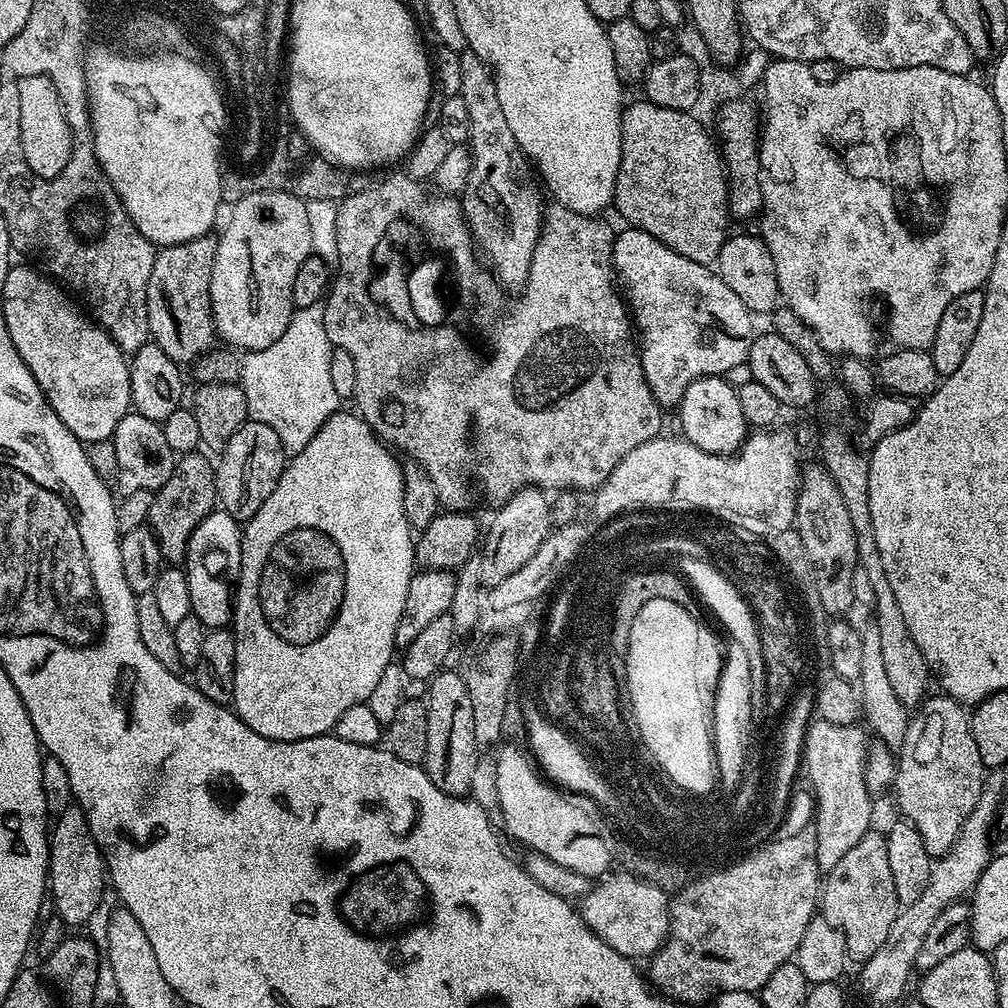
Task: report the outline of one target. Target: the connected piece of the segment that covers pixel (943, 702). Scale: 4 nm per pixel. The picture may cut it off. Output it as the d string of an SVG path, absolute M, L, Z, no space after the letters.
M947 694L939 695L929 695L909 719L894 781L901 817L922 834L922 843L933 858L944 856L954 846L986 783L982 754L978 754L965 705Z

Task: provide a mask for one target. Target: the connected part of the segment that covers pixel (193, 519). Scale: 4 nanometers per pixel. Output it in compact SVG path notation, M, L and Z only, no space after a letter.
M190 451L175 461L173 473L165 484L154 493L146 521L152 533L158 538L160 559L172 566L185 563L188 543L194 530L217 507L215 474L213 461L207 455L199 456L199 451Z

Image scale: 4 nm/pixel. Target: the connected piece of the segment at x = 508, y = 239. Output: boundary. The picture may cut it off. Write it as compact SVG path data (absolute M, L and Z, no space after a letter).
M471 50L460 53L460 65L462 86L459 96L466 102L470 126L467 145L473 158L472 173L462 193L463 218L479 251L488 255L491 271L505 285L520 284L523 280L525 283L532 271L532 255L540 229L544 227L546 203L540 197L542 188L533 165L518 146L518 138L514 138L502 115L498 86L491 68Z

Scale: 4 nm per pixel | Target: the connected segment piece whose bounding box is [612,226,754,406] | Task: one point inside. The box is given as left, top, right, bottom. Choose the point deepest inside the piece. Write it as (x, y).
(690, 324)

